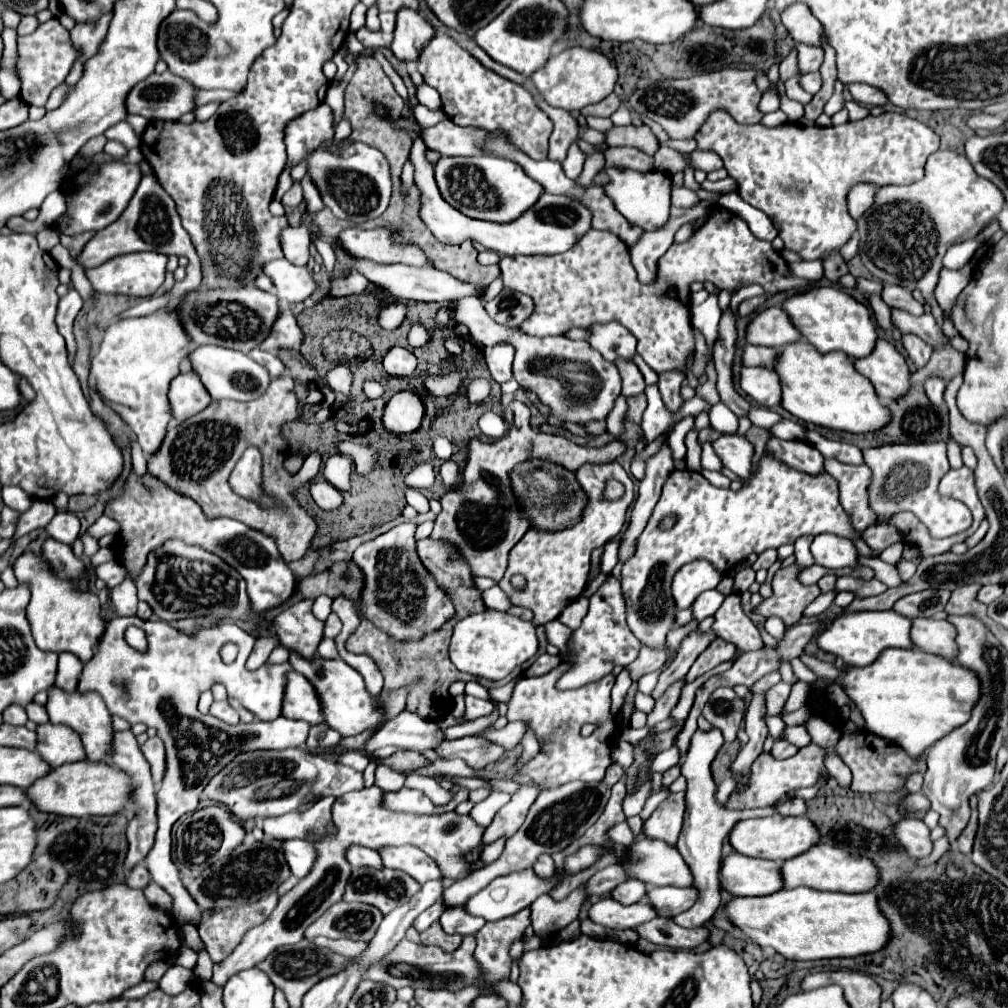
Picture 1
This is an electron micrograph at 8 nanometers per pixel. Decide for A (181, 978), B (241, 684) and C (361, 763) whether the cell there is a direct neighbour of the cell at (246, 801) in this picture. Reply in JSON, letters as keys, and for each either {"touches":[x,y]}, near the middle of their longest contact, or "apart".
{"A":"apart","B":{"touches":[214,776]},"C":{"touches":[348,765]}}

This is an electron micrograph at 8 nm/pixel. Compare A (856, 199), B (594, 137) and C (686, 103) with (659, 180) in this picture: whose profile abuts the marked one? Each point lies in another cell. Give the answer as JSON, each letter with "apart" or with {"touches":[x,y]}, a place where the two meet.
{"A":"apart","B":"apart","C":"apart"}

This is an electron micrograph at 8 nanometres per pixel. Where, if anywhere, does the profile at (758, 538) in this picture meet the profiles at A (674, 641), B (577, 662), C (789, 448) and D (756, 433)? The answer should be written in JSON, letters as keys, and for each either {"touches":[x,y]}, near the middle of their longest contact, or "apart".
{"A":{"touches":[666,637]},"B":{"touches":[625,616]},"C":{"touches":[792,468]},"D":{"touches":[758,465]}}

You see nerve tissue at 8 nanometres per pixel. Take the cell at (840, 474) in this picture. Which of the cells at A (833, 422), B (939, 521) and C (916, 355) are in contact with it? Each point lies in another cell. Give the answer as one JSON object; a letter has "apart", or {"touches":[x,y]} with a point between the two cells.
{"A":"apart","B":{"touches":[867,497]},"C":"apart"}

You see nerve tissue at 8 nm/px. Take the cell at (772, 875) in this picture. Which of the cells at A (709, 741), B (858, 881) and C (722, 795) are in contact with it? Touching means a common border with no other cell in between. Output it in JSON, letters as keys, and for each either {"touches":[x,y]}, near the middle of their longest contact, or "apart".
{"A":{"touches":[719,875]},"B":{"touches":[782,875]},"C":"apart"}

